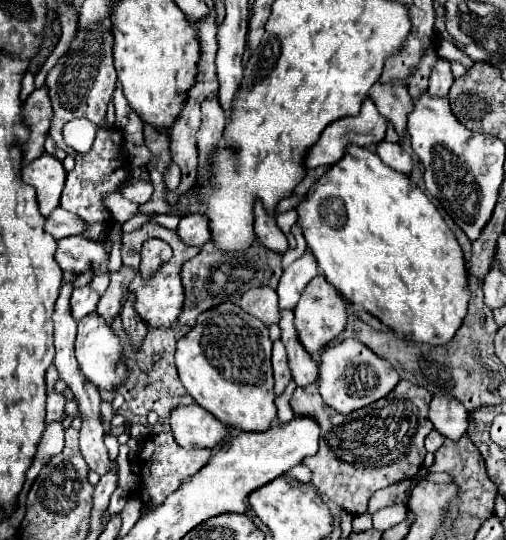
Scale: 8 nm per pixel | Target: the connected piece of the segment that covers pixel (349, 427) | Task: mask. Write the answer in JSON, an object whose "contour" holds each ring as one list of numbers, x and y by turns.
{"contour":[[400,381,386,397,378,399,370,407,340,415,322,401,316,383,296,387,290,399,294,415,314,417,320,425,318,453,302,461,312,471,310,483,350,515,366,513,368,499,374,491,410,479,422,467,426,455,424,439,432,431,428,419,430,401,430,391,410,381]]}

